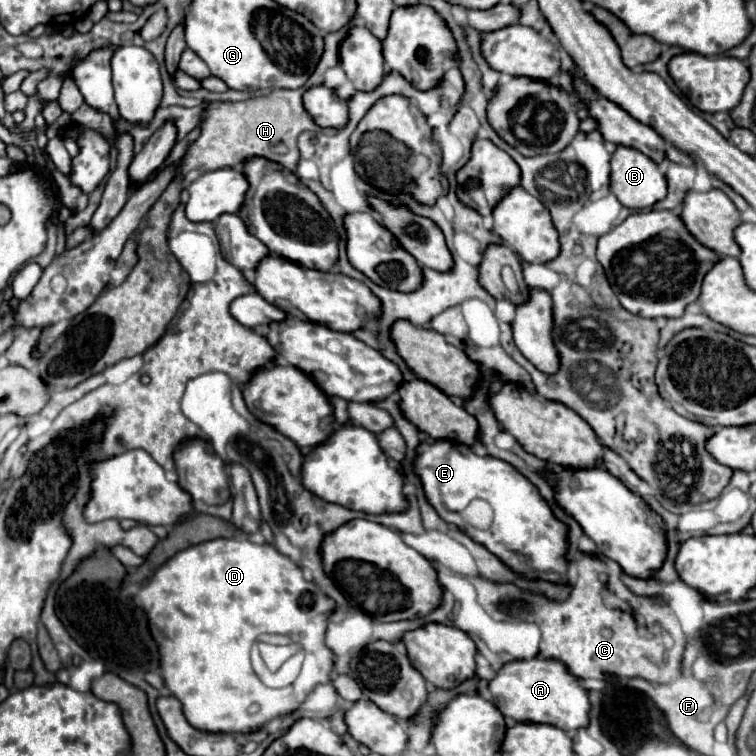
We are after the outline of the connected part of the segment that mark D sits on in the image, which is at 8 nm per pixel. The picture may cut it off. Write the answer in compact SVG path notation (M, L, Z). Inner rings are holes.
M216 538L210 542L202 542L196 546L190 546L182 552L178 552L174 558L170 558L164 566L160 566L154 574L154 578L140 588L140 592L136 594L136 604L140 604L140 608L144 608L148 612L148 620L150 620L150 628L152 628L152 636L156 636L156 642L160 644L160 654L162 654L162 672L164 672L164 682L168 686L168 690L182 702L184 708L184 716L186 720L198 728L198 730L206 730L206 732L224 732L224 734L248 734L248 732L256 732L260 730L260 726L264 726L266 722L292 714L306 698L308 694L318 686L318 684L326 684L330 682L330 672L334 668L334 654L332 650L326 646L324 642L324 634L328 628L328 616L334 612L334 600L330 596L326 596L314 582L308 582L302 576L302 568L296 566L288 556L280 554L272 544L254 544L248 538ZM260 634L286 634L296 642L298 650L304 650L306 658L302 664L302 672L296 678L296 682L292 682L286 688L268 688L260 682L260 678L256 678L252 664L250 664L250 648L252 644L258 640Z

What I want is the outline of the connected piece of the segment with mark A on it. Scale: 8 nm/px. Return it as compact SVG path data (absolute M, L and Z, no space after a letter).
M530 658L508 662L494 680L490 680L490 692L496 708L510 722L524 724L550 724L560 730L580 730L590 724L590 700L588 690L580 686L580 680L568 670L568 666L554 658Z

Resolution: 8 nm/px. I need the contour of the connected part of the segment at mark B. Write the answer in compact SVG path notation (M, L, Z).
M618 146L612 160L610 160L610 166L612 166L610 192L620 200L622 206L642 210L642 208L650 208L654 202L666 198L666 178L664 178L664 174L642 152L634 150L634 148Z

